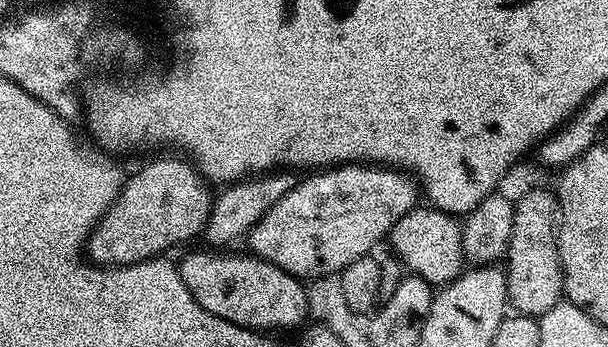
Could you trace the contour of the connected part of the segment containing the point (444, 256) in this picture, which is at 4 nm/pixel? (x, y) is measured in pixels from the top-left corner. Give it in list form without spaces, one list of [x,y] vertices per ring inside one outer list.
[[[417,205],[393,225],[387,242],[392,243],[391,254],[411,274],[419,275],[427,283],[443,285],[459,279],[465,270],[462,235],[462,223],[457,216],[447,215],[445,211],[438,211],[431,205]]]

